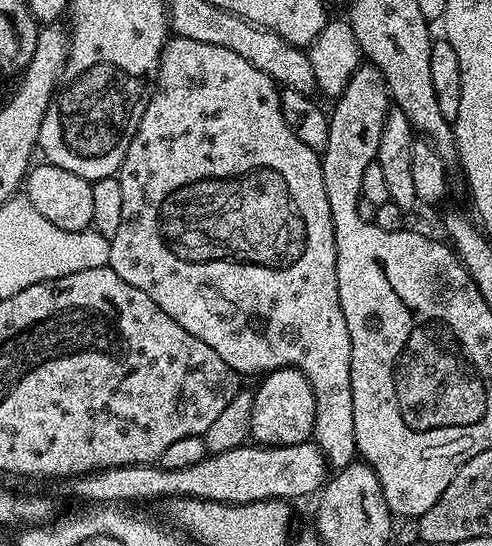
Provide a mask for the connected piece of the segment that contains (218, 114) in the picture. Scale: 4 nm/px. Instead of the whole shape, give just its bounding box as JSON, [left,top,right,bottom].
[108,37,358,468]

